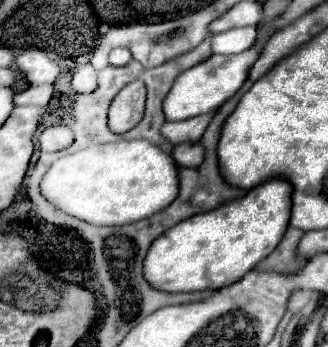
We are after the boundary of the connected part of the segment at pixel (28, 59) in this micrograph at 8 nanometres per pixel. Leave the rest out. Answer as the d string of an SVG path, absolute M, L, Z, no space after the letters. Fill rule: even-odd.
M38 48L24 50L16 58L16 66L24 74L24 78L30 86L52 84L56 80L56 76L60 74L60 66L54 60L50 60L46 52L42 52Z

